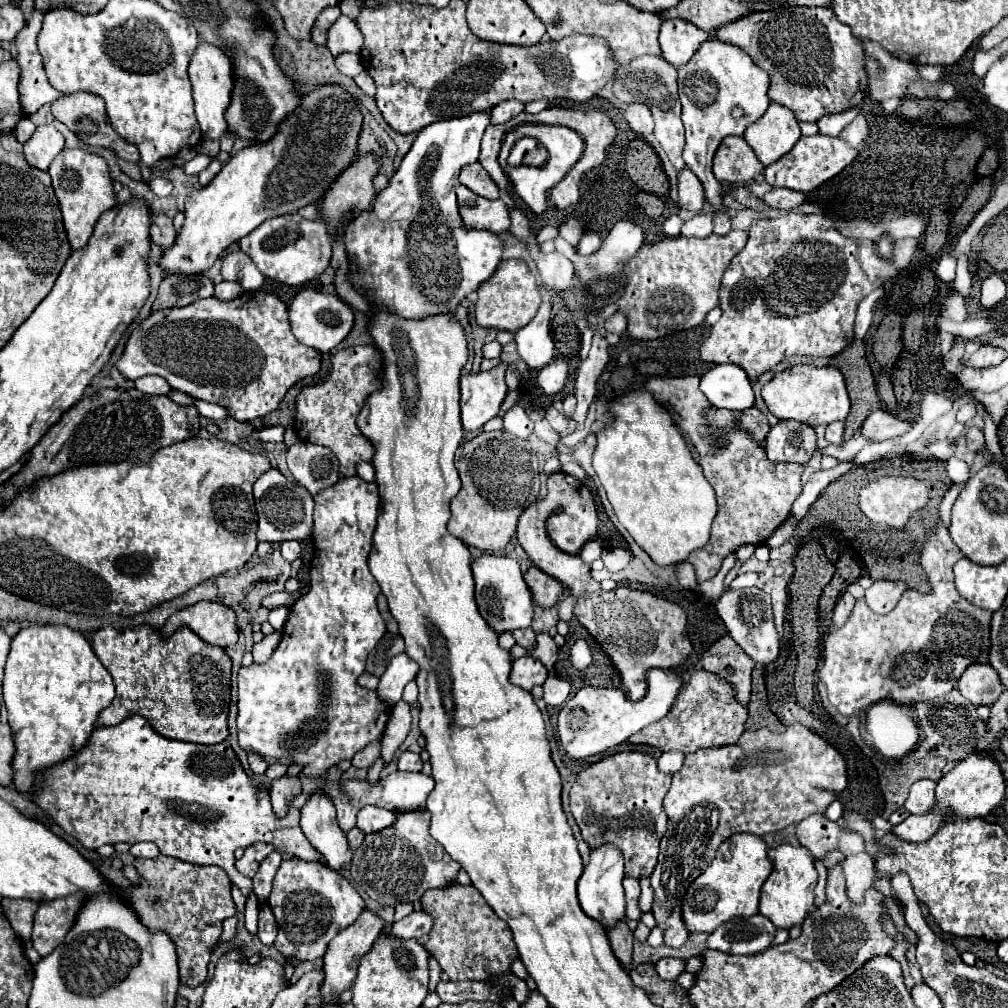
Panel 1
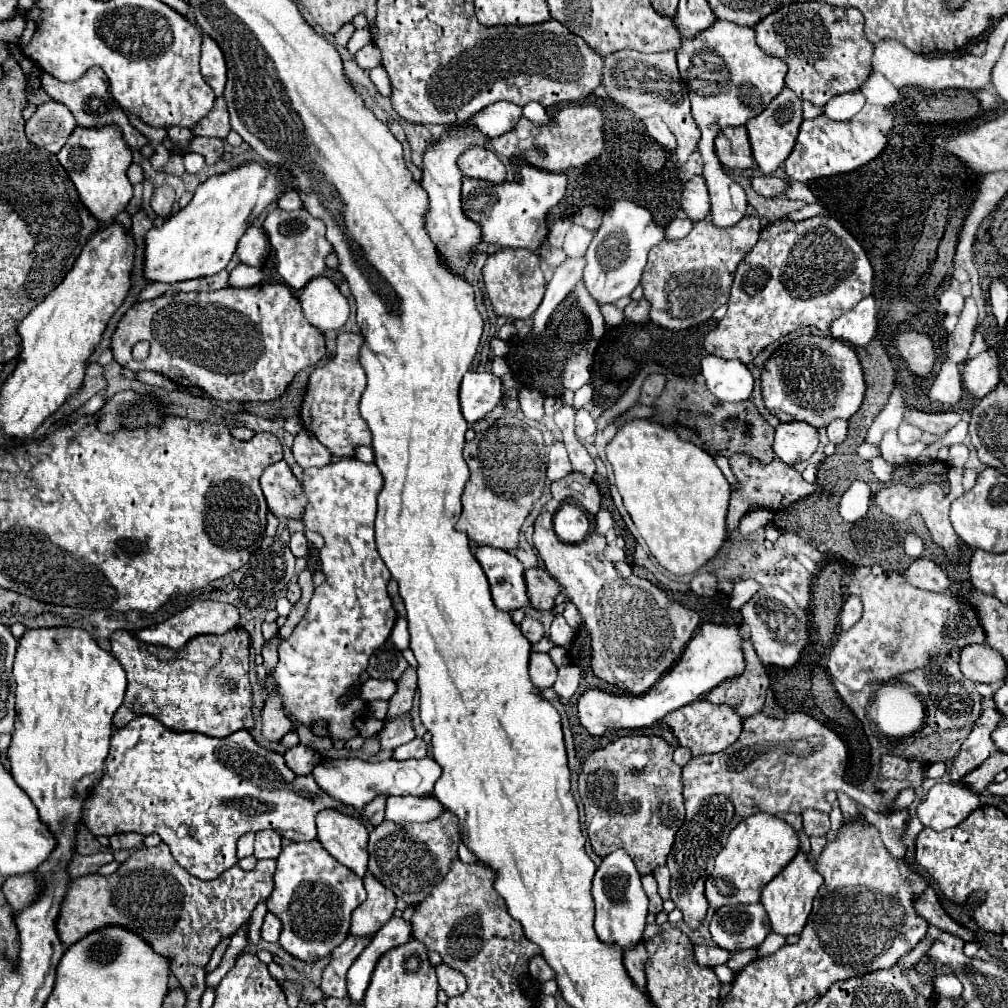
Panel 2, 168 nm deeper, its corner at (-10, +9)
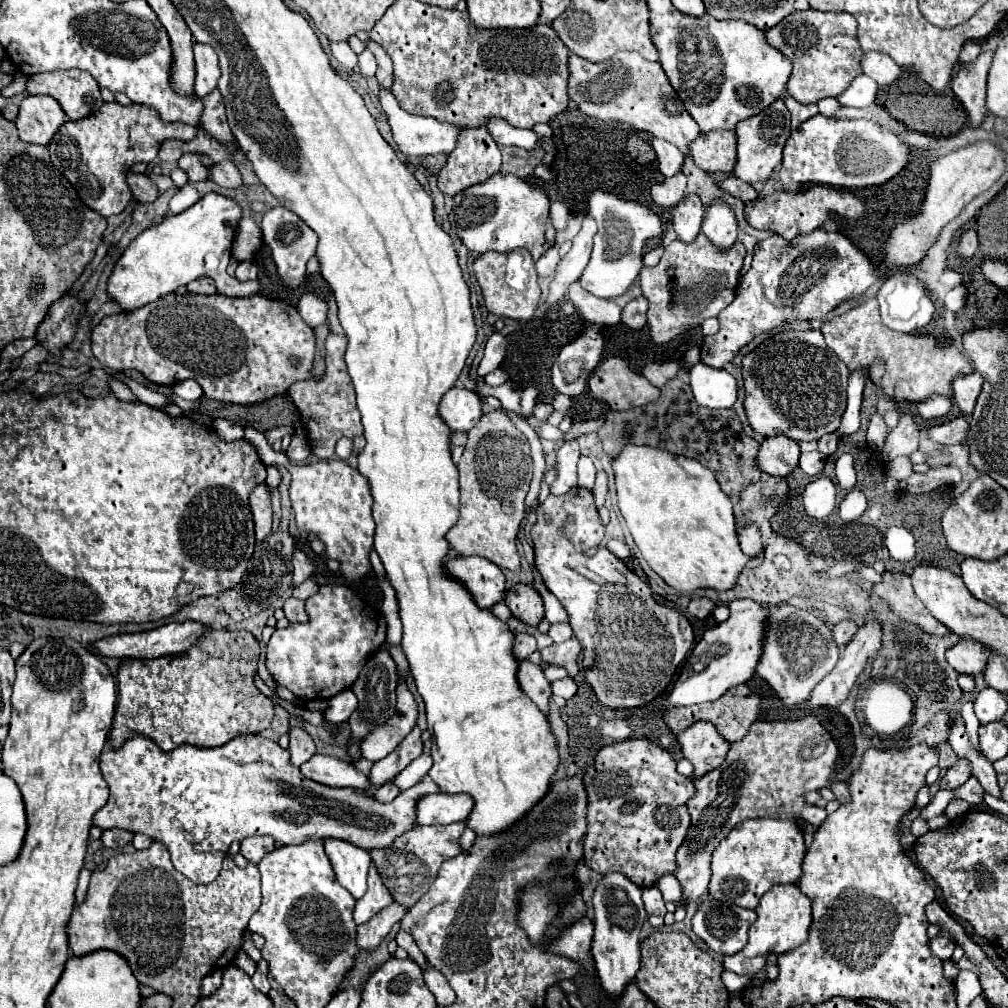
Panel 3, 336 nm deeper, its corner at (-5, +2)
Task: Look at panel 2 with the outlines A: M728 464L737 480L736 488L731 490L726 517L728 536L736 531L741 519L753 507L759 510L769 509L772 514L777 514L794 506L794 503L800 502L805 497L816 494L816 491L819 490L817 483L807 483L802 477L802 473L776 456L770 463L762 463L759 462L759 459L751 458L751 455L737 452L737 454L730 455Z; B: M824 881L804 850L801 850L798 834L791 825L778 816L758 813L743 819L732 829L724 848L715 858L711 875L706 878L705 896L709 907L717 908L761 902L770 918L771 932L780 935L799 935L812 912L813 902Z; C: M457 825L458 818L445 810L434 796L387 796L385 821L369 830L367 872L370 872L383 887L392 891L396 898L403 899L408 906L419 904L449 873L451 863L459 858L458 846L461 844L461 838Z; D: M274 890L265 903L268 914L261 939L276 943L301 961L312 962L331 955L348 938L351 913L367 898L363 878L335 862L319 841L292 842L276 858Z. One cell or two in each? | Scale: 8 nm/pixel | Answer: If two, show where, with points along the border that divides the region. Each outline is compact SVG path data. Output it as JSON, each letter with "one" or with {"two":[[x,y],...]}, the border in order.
{"A":"one","B":{"two":[[800,850],[763,887],[760,893],[761,901]]},"C":{"two":[[445,810],[435,818],[424,821],[394,822],[392,820],[385,820]]},"D":{"two":[[269,912],[273,913],[281,922],[281,930],[278,936],[279,941]]}}

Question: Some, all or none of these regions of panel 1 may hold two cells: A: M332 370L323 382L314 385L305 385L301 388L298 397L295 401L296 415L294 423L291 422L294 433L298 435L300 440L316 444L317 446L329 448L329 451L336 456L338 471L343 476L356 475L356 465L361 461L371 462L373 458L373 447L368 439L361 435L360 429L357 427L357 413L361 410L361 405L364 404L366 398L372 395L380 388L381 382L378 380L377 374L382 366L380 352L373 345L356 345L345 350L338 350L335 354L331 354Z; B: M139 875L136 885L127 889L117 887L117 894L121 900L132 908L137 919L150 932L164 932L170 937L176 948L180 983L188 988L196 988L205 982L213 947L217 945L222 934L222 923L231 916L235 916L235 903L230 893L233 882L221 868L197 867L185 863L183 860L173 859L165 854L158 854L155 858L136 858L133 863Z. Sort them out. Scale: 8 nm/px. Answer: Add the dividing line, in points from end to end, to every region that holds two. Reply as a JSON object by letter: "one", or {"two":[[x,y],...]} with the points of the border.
{"A":"one","B":"one"}

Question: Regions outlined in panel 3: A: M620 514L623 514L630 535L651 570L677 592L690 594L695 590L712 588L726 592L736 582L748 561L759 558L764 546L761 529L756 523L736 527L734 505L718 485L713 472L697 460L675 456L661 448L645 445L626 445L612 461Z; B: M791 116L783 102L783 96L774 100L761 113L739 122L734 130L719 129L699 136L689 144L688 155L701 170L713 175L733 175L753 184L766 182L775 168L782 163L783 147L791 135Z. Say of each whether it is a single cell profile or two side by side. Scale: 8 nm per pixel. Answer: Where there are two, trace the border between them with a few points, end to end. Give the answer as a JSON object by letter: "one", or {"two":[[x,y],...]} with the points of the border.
{"A":{"two":[[737,528],[735,530],[740,549],[751,558]]},"B":{"two":[[735,131],[736,160],[731,170],[732,174]]}}

